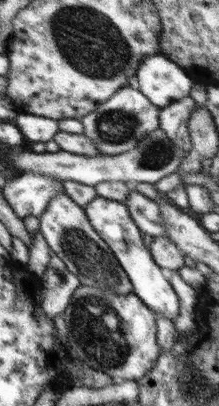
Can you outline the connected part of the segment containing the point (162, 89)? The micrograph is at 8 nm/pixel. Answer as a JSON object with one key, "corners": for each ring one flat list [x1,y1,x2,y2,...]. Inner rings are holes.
{"corners":[[164,54,144,57,139,64,135,76,139,82,138,90,140,90,152,104,155,104,161,109,190,94,194,82,192,77,188,76,188,73,183,68,180,68,179,64,172,62,168,57,164,56]]}

